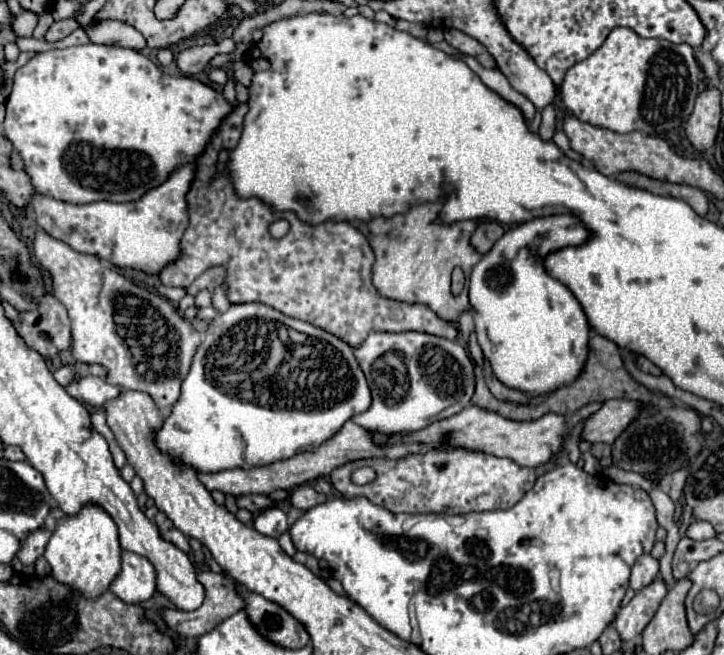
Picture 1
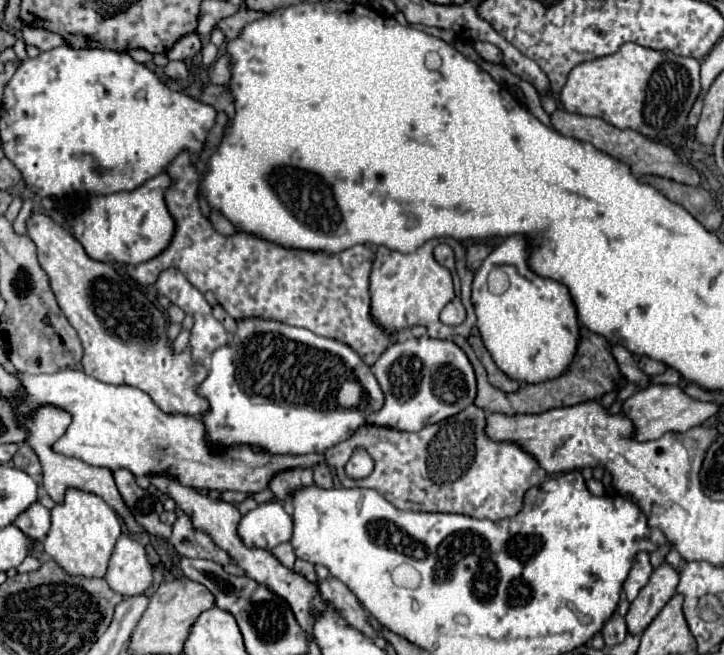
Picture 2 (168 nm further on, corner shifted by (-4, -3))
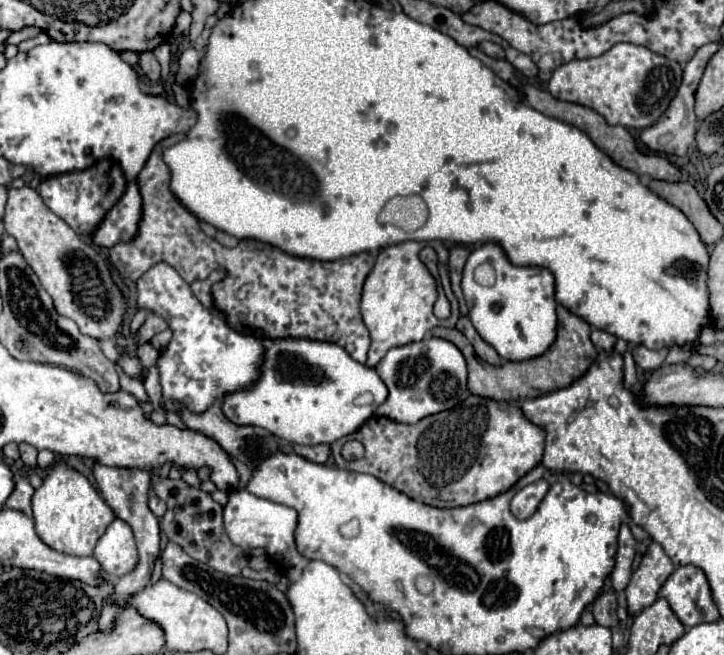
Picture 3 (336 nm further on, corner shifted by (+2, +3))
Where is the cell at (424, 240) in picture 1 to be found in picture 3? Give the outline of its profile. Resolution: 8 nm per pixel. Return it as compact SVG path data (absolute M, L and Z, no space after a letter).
M407 241L380 250L372 272L364 282L360 310L362 310L362 320L370 330L372 338L372 346L366 360L366 366L370 368L374 368L392 346L402 346L408 342L422 340L426 332L430 332L432 328L436 326L454 328L454 324L458 322L458 316L450 316L448 320L438 320L432 314L438 290L436 290L436 278L418 258L422 248L424 242Z

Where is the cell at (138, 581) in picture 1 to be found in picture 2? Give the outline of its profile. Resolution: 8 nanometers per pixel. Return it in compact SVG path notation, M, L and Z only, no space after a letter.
M120 534L106 572L106 582L122 596L146 592L152 586L152 566L146 550L130 534Z

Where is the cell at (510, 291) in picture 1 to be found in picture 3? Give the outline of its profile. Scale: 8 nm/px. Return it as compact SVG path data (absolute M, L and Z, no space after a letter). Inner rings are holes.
M496 242L482 244L480 248L474 248L466 266L464 266L464 276L462 276L462 290L464 290L464 300L470 310L470 320L476 328L476 332L488 342L502 360L508 362L524 362L524 358L536 358L536 354L544 354L548 346L552 346L552 338L556 338L556 298L554 298L554 278L546 268L538 266L514 266L508 262L508 256ZM490 262L496 268L496 284L492 288L480 286L474 282L474 268Z

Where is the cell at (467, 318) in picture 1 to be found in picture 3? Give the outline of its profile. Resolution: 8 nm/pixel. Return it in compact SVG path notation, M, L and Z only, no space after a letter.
M558 306L558 338L550 346L550 350L544 356L538 356L538 358L532 358L526 362L502 362L502 366L498 366L498 368L478 360L472 344L458 330L438 326L432 330L432 336L446 338L464 354L466 364L468 364L468 388L474 396L492 398L496 402L510 404L510 402L520 402L520 400L528 400L528 398L538 398L538 396L556 392L560 388L568 388L572 382L582 378L598 358L598 350L594 348L594 344L590 340L590 332L592 332L592 328L588 326L588 322L584 322L576 314L568 312L564 306Z

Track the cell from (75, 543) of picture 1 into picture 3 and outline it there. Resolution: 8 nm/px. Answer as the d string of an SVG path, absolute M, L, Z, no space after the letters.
M54 464L44 476L44 484L34 492L32 498L34 524L40 540L62 554L92 556L92 550L110 522L116 518L112 508L92 488L92 484L74 468L66 464Z

